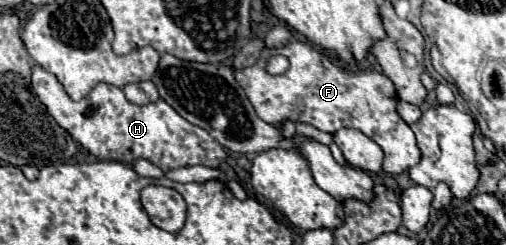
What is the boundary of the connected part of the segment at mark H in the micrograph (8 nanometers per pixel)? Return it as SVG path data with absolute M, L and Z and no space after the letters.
M37 64L31 66L31 86L39 100L47 106L47 112L57 120L57 124L69 130L69 134L99 160L131 164L137 158L145 158L167 172L171 168L197 164L217 168L227 156L223 146L209 132L187 122L161 98L157 102L137 106L125 98L121 88L99 84L85 98L73 102L59 80Z

